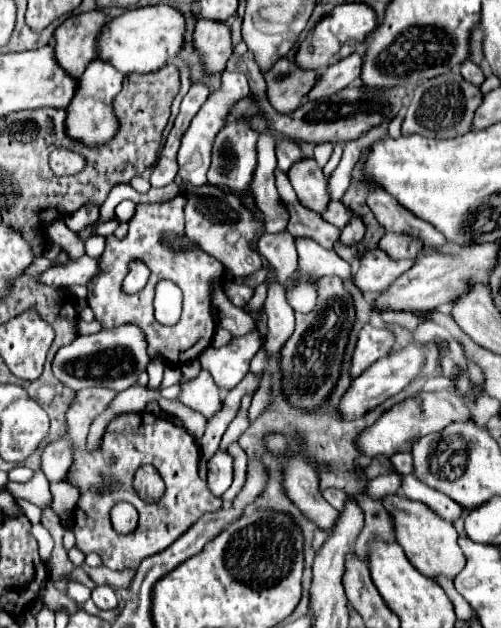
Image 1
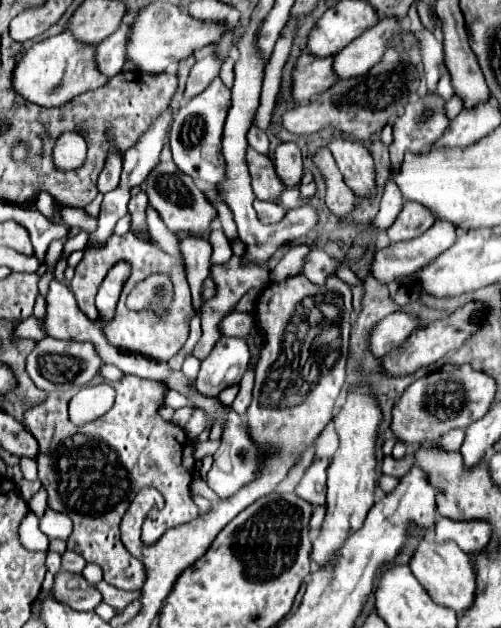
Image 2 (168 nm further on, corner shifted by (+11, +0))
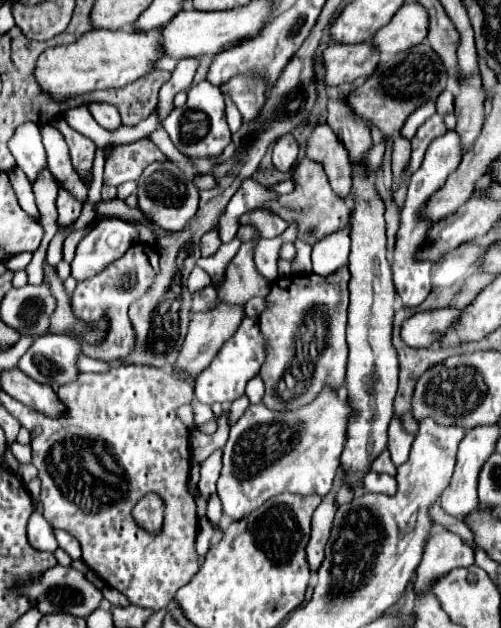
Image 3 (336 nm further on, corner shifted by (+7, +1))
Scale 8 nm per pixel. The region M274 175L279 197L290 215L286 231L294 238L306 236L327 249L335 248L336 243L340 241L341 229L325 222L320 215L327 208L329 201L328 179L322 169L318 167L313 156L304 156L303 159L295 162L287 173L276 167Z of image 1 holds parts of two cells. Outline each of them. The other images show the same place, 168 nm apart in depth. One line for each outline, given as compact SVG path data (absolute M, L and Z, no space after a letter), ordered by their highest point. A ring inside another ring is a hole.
M306 155L295 162L295 165L292 165L287 172L287 177L301 204L315 213L323 213L329 201L328 179L313 156Z
M276 167L274 175L279 197L290 215L286 231L294 238L306 236L327 249L335 248L340 241L341 229L325 222L320 214L301 204L287 173Z

